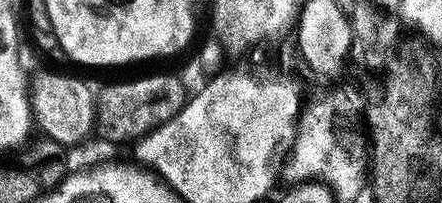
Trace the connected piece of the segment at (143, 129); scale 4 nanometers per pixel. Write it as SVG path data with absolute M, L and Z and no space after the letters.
M169 73L154 77L137 77L134 81L121 81L118 85L105 85L95 93L95 133L105 141L136 143L165 121L181 112L187 100L182 78Z

